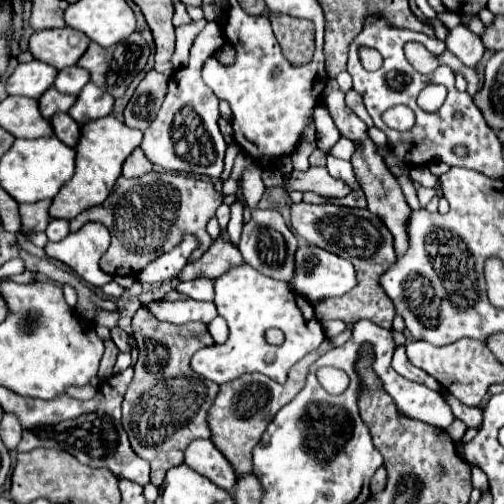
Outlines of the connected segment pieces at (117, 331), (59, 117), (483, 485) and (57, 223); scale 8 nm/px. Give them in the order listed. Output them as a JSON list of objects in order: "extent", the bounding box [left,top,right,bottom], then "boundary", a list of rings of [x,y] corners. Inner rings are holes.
[{"extent":[111,326,131,352],"boundary":[[[119,326],[111,330],[111,340],[117,344],[117,348],[121,352],[131,352],[131,344],[129,344],[129,334],[125,330],[121,330]]]},{"extent":[51,114,81,146],"boundary":[[[55,114],[51,118],[51,124],[53,124],[53,130],[55,130],[55,136],[65,142],[67,146],[75,146],[81,138],[81,126],[69,118],[69,114]]]},{"extent":[472,466,489,494],"boundary":[[[477,466],[472,467],[472,486],[480,490],[481,494],[489,491],[488,479],[485,473]]]},{"extent":[45,218,69,242],"boundary":[[[55,218],[55,220],[51,220],[51,224],[47,226],[45,234],[47,234],[47,238],[53,240],[53,242],[63,240],[63,238],[69,234],[69,220],[63,220],[63,218]]]}]

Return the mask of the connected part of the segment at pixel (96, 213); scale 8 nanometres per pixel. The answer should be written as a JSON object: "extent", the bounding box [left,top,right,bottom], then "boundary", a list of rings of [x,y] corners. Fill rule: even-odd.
{"extent":[71,151,253,276],"boundary":[[[241,151],[235,158],[230,178],[223,183],[220,192],[215,190],[211,180],[193,180],[171,172],[149,172],[131,180],[121,176],[107,202],[85,210],[71,220],[71,232],[81,230],[87,222],[99,222],[107,226],[111,234],[111,246],[101,258],[101,270],[111,276],[135,276],[133,272],[141,272],[159,254],[175,248],[185,234],[193,234],[199,240],[199,248],[195,250],[195,258],[199,258],[211,246],[211,236],[205,230],[207,222],[215,218],[217,208],[223,204],[223,197],[231,194],[232,186],[239,184],[243,170],[253,161],[251,156]]]}

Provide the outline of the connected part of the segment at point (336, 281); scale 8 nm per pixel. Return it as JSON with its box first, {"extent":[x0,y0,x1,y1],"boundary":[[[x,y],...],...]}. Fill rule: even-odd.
{"extent":[291,246,357,302],"boundary":[[[301,246],[297,250],[295,264],[297,264],[297,278],[293,278],[291,284],[297,294],[305,296],[311,302],[319,300],[319,298],[329,298],[329,296],[343,296],[351,288],[357,286],[357,276],[355,276],[353,264],[319,246]]]}

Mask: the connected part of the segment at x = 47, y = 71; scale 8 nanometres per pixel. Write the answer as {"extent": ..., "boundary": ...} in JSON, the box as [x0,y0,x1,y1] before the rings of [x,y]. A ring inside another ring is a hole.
{"extent":[7,60,57,98],"boundary":[[[31,60],[19,64],[15,72],[7,80],[7,94],[27,96],[27,98],[41,98],[41,94],[53,86],[57,76],[57,68],[49,66],[41,60]]]}

